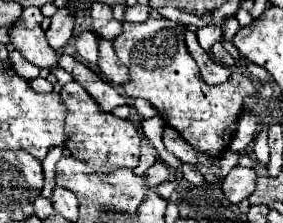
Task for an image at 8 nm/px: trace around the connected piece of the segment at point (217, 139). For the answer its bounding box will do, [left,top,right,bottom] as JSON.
[113,19,255,157]

